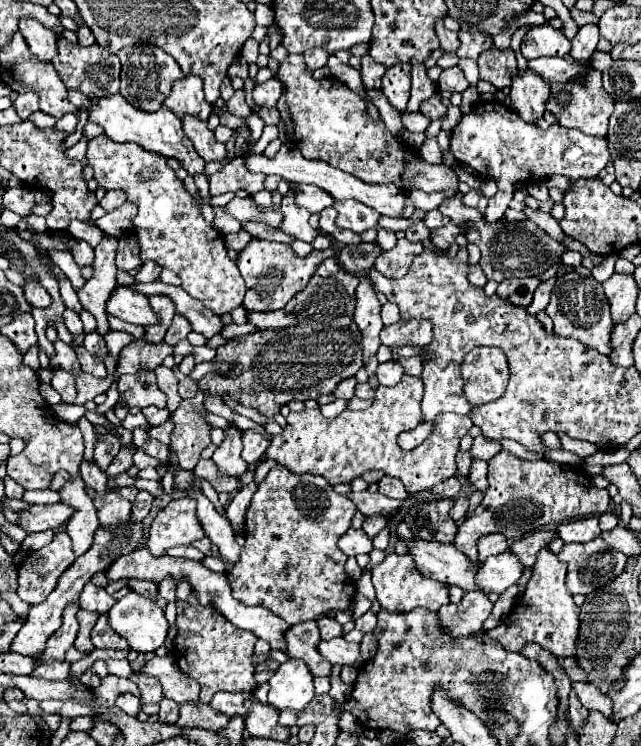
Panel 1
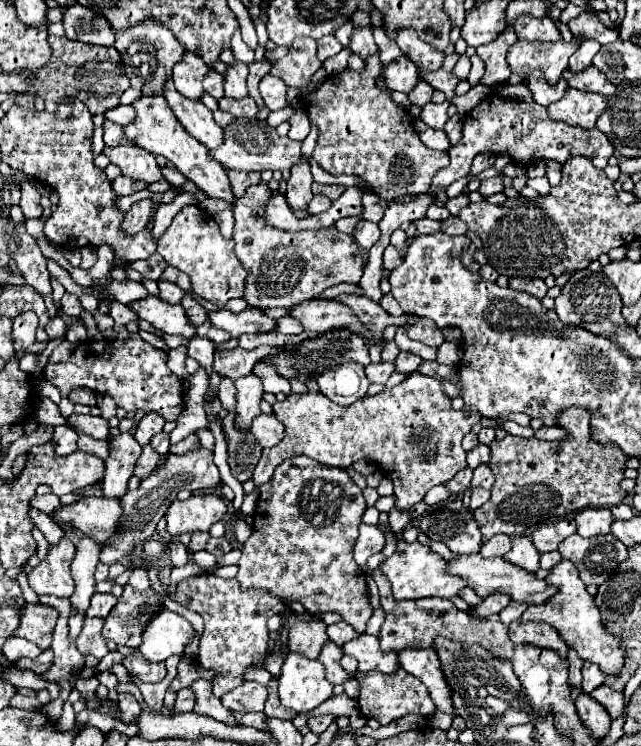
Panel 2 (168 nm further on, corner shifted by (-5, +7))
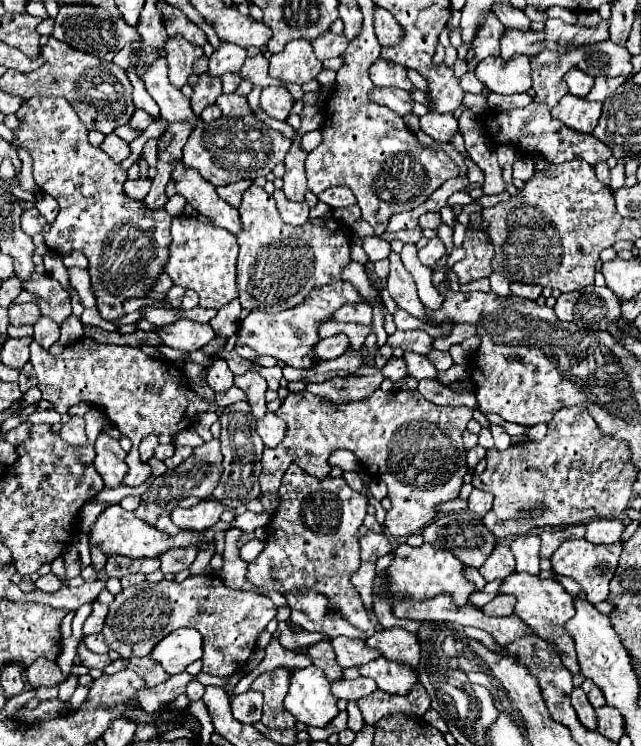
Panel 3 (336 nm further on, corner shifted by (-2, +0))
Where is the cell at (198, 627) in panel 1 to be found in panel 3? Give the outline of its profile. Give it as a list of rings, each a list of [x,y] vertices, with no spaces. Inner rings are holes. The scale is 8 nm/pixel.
[[[207,574],[207,576],[187,576],[183,582],[167,582],[167,580],[161,580],[159,584],[151,584],[151,582],[143,582],[143,584],[135,584],[135,586],[129,586],[129,588],[123,588],[117,596],[115,596],[115,600],[109,604],[109,614],[107,614],[107,620],[105,620],[105,626],[103,626],[103,634],[105,634],[105,640],[107,640],[107,644],[109,644],[109,648],[111,650],[115,650],[115,652],[119,652],[119,656],[123,658],[123,660],[129,660],[129,658],[135,658],[135,656],[149,656],[151,654],[151,650],[153,650],[153,646],[155,646],[155,624],[159,626],[159,624],[169,624],[169,626],[173,626],[173,628],[169,628],[169,630],[175,630],[175,628],[195,628],[201,636],[203,636],[203,640],[205,640],[205,654],[203,654],[203,672],[205,674],[211,674],[211,676],[231,676],[233,672],[237,672],[239,668],[243,668],[245,666],[245,662],[247,662],[247,658],[251,656],[251,652],[255,650],[255,642],[257,642],[257,636],[259,636],[259,632],[263,632],[265,630],[265,626],[269,624],[269,620],[271,618],[275,618],[275,614],[277,614],[277,608],[275,608],[275,604],[267,598],[267,596],[261,596],[261,594],[255,594],[255,592],[243,592],[243,590],[231,590],[231,588],[227,588],[223,582],[221,582],[221,578],[219,576],[215,576],[215,574]]]

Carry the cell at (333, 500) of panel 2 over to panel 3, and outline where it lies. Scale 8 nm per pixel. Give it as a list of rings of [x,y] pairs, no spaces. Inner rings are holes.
[[[289,466],[279,488],[281,504],[267,526],[265,550],[249,562],[247,578],[263,590],[287,594],[297,588],[321,590],[353,626],[369,636],[375,634],[359,592],[351,584],[351,574],[359,568],[357,530],[367,516],[367,496],[349,488],[343,478],[317,480],[299,466]]]

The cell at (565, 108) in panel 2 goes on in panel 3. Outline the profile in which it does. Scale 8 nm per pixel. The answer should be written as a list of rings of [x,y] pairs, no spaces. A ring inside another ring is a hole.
[[[571,94],[563,96],[559,104],[551,110],[553,118],[561,120],[565,126],[589,134],[601,116],[601,102],[589,102],[585,98],[573,98]]]

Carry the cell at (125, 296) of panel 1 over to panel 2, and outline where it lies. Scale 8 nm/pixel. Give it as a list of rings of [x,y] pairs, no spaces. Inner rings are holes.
[[[148,295],[144,299],[138,299],[128,305],[140,319],[148,321],[154,329],[170,335],[182,335],[186,339],[192,339],[196,335],[196,327],[192,327],[184,315],[184,309],[180,305],[168,305],[162,299]]]

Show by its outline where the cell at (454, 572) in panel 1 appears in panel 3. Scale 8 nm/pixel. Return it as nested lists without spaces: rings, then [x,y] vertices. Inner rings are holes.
[[[515,572],[509,578],[505,578],[503,586],[501,586],[501,592],[503,594],[513,594],[517,598],[515,614],[531,630],[535,630],[541,638],[545,638],[553,646],[553,650],[561,656],[563,664],[573,674],[577,674],[579,672],[579,664],[577,664],[577,656],[575,656],[575,642],[573,642],[571,634],[565,630],[565,622],[575,614],[573,596],[557,580],[541,580],[537,576],[529,576],[529,574],[521,574],[521,572]]]

